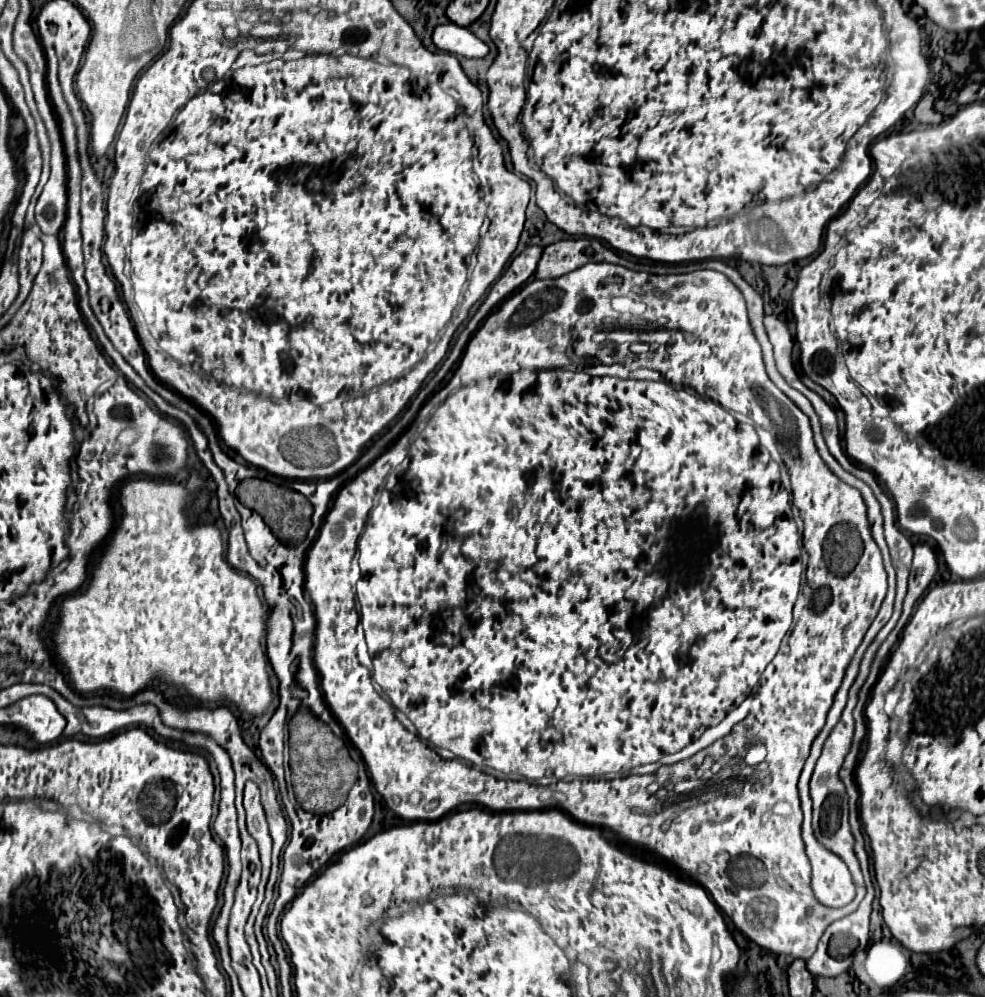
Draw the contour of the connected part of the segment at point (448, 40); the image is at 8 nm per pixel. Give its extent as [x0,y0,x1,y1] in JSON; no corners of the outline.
[432,23,490,59]

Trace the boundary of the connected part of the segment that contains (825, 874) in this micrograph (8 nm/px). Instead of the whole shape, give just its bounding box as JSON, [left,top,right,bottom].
[798,729,856,907]

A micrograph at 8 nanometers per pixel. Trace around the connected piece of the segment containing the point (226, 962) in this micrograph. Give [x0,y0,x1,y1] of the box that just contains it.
[212,909,234,975]

